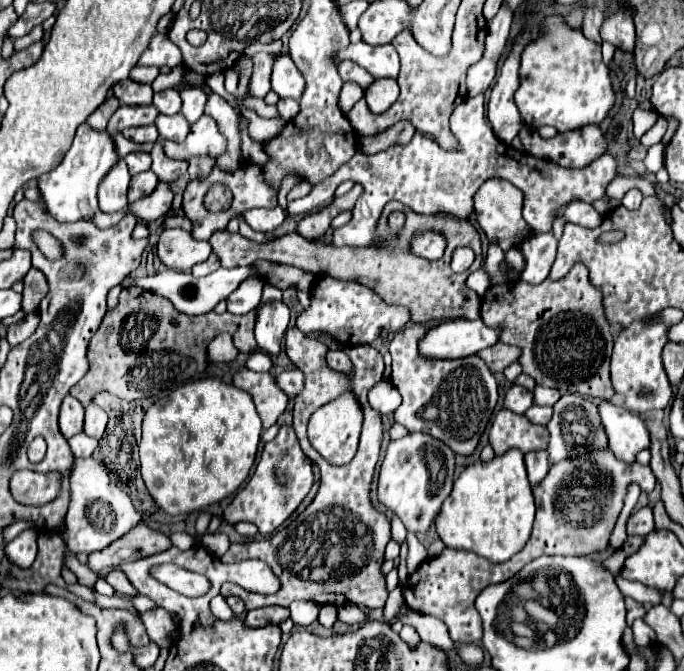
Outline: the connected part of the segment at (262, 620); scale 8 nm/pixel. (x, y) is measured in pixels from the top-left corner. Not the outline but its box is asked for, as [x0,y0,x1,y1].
[244,607,290,627]

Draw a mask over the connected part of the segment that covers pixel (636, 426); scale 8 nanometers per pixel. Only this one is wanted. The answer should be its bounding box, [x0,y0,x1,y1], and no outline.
[598,401,650,463]

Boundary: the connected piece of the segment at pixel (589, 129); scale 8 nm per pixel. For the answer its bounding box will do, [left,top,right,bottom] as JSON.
[518,125,606,167]

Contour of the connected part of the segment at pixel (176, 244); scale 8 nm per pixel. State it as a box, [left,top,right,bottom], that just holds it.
[158,229,210,271]

